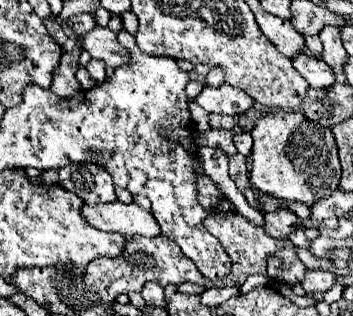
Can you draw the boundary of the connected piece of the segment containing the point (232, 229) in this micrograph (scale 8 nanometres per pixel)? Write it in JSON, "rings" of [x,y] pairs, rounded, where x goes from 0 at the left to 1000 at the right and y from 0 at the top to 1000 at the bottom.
{"rings":[[[595,677],[575,696],[575,709],[598,741],[615,741],[615,759],[626,766],[643,810],[654,816],[654,861],[632,886],[620,886],[609,905],[688,899],[705,867],[751,867],[756,861],[756,804],[773,804],[802,785],[830,785],[830,772],[813,753],[807,753],[807,772],[796,772],[796,759],[751,747],[745,722],[722,722],[683,677]]]}

